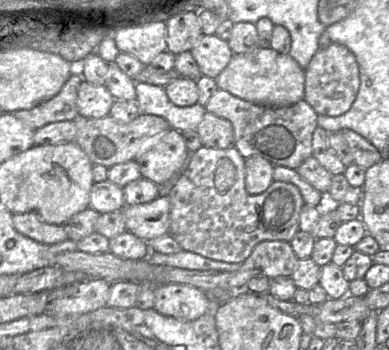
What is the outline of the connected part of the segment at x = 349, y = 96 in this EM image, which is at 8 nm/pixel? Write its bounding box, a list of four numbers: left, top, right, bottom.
[304,43,360,116]

